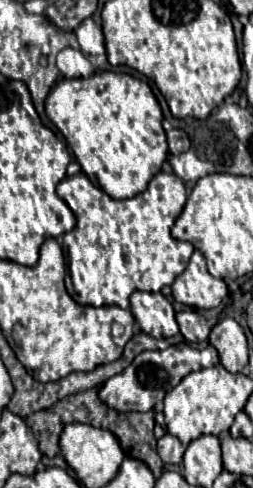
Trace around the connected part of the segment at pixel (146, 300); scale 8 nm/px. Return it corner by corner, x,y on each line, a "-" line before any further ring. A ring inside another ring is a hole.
134,291
130,295
130,311
140,329
156,339
168,339
178,333
174,307
162,293

